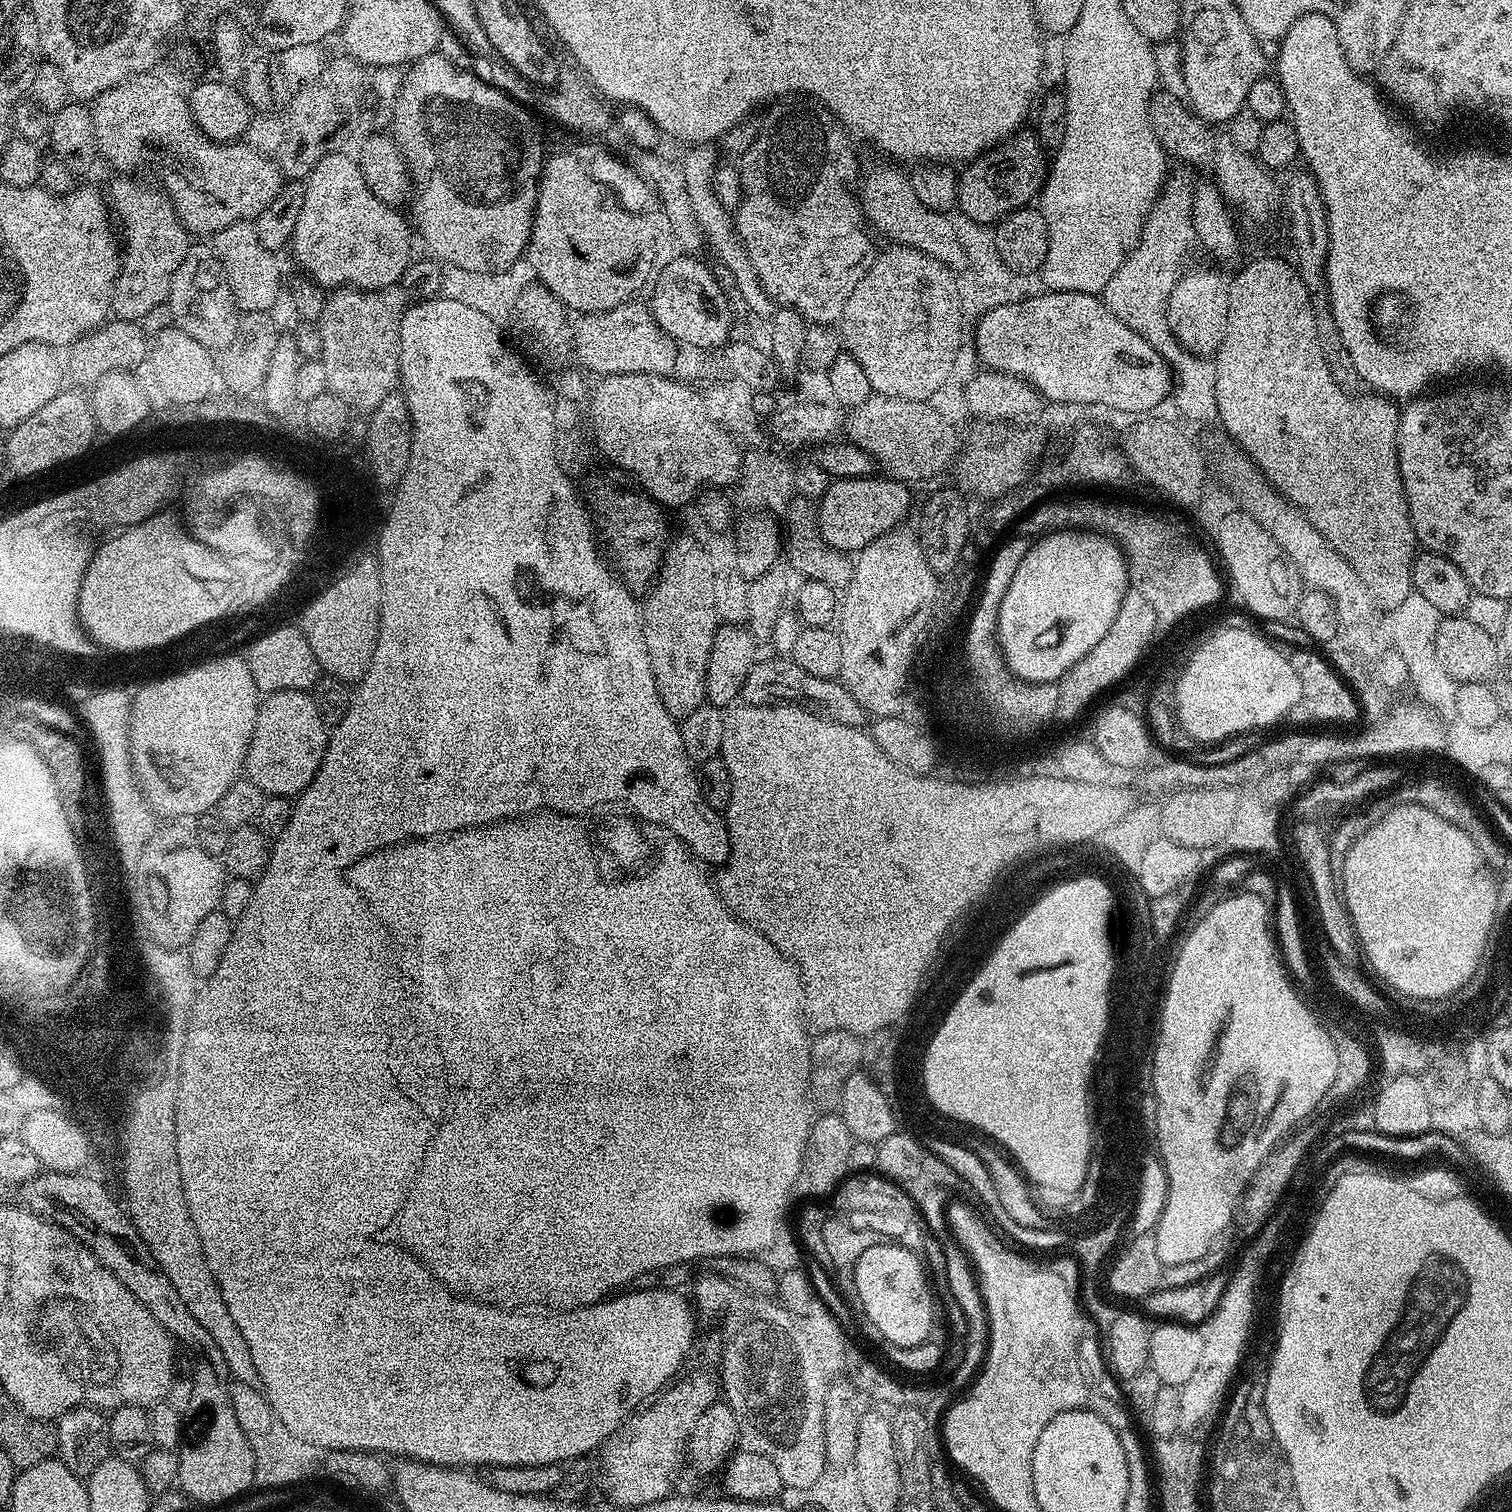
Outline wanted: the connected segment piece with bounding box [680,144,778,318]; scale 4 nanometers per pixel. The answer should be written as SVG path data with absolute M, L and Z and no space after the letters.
M710 144L689 147L686 150L688 152L684 160L682 159L680 164L686 181L690 182L690 189L688 189L687 193L690 194L695 220L698 224L704 226L704 232L707 232L711 245L714 245L717 251L720 250L723 262L735 275L734 282L741 298L744 299L745 306L756 316L771 318L777 312L777 301L770 295L769 289L762 286L750 258L747 254L743 254L741 247L737 244L733 217L730 212L724 209L719 196L716 194L714 188L716 152L713 148L715 147Z

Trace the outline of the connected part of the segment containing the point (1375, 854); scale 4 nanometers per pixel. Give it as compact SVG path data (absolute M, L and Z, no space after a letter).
M1418 802L1410 804L1399 804L1396 808L1391 808L1382 819L1377 820L1375 826L1366 830L1350 846L1350 854L1346 854L1342 875L1342 903L1348 909L1352 924L1355 928L1356 939L1362 949L1363 959L1368 959L1368 964L1393 988L1396 992L1401 992L1401 997L1412 997L1421 1000L1423 996L1439 996L1439 994L1451 991L1451 987L1460 984L1465 980L1469 972L1472 972L1476 956L1479 955L1480 944L1484 943L1484 934L1488 931L1488 923L1492 918L1493 889L1496 887L1496 880L1493 876L1493 869L1489 861L1485 860L1482 853L1476 849L1476 844L1458 826L1446 822L1446 818L1438 818L1430 810L1426 810Z

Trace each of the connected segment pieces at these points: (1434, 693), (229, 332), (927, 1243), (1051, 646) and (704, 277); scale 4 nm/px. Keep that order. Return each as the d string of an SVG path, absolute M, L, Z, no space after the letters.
M1413 594L1406 598L1406 602L1402 602L1402 606L1391 609L1390 616L1396 647L1400 649L1402 662L1406 662L1410 688L1417 692L1415 695L1429 708L1438 711L1453 710L1458 685L1450 678L1450 674L1446 674L1446 670L1442 670L1442 666L1438 666L1438 658L1434 654L1434 634L1442 619L1440 612L1434 610L1426 598Z
M196 243L189 247L186 258L182 258L182 266L178 266L178 274L174 274L174 282L170 282L167 304L175 328L182 330L182 334L190 334L190 338L202 342L202 346L215 353L230 346L241 313L230 294L230 282L226 282L222 262L218 262L207 243Z
M868 1174L868 1184L856 1184L856 1192L852 1192L852 1196L844 1200L844 1204L847 1204L847 1215L851 1217L857 1228L878 1230L882 1238L909 1248L914 1255L920 1257L933 1297L950 1297L950 1282L946 1278L945 1245L940 1245L941 1237L928 1228L919 1206L911 1200L910 1194L899 1183L876 1174Z
M1073 530L1047 533L1035 543L1022 558L1010 581L1010 590L1006 590L1002 598L996 634L1007 660L1007 671L1018 681L1048 686L1053 683L1051 680L1056 682L1067 675L1109 633L1114 618L1118 618L1124 593L1129 591L1130 581L1124 549L1113 537L1095 530Z
M680 254L677 260L672 260L664 269L657 271L654 276L656 289L652 292L650 307L660 327L668 335L674 337L681 345L689 348L709 350L708 348L723 349L729 343L732 332L732 308L728 305L728 296L722 285L716 281L714 273L703 260L697 260L695 255Z

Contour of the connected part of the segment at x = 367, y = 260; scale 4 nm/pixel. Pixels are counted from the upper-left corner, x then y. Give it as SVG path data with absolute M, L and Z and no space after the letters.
M341 150L338 152L332 152L326 158L322 158L322 162L318 162L318 166L314 166L314 170L307 176L307 178L303 181L302 187L304 187L304 201L299 201L299 216L296 222L296 228L293 230L292 238L290 241L290 251L292 250L293 254L296 255L296 260L298 263L301 264L302 267L305 268L306 271L309 272L310 275L313 276L314 279L317 280L318 283L321 284L322 287L326 288L325 290L332 290L335 289L337 286L351 286L353 288L359 290L384 290L382 288L388 288L391 284L400 284L401 281L404 279L404 271L408 268L409 264L413 263L414 255L412 256L412 236L414 240L414 232L413 229L410 227L409 221L406 219L404 221L404 216L400 213L400 210L397 210L393 205L387 204L386 202L382 202L377 198L374 194L374 190L370 190L370 186L366 186L366 178L362 178L362 170L360 169L359 163L355 159L352 160L350 157L347 156L347 151Z

